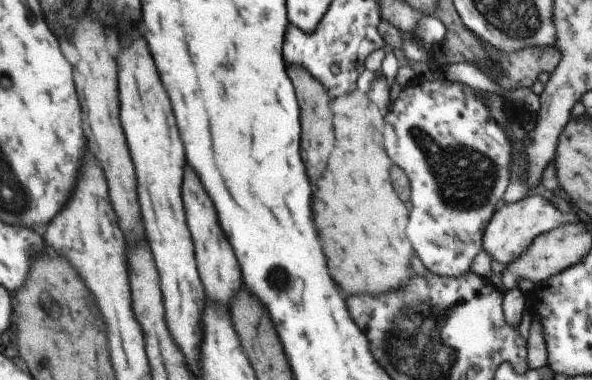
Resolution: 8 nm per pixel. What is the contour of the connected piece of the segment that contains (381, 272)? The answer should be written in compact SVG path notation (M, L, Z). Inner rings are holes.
M355 88L350 93L333 99L332 126L337 126L337 150L329 158L329 170L313 182L313 218L317 218L317 230L321 230L321 242L325 242L325 254L329 254L329 276L337 278L339 288L345 294L381 294L400 289L411 277L409 258L413 256L411 243L405 238L407 208L395 196L389 182L389 158L383 152L381 130L384 118L363 91Z

